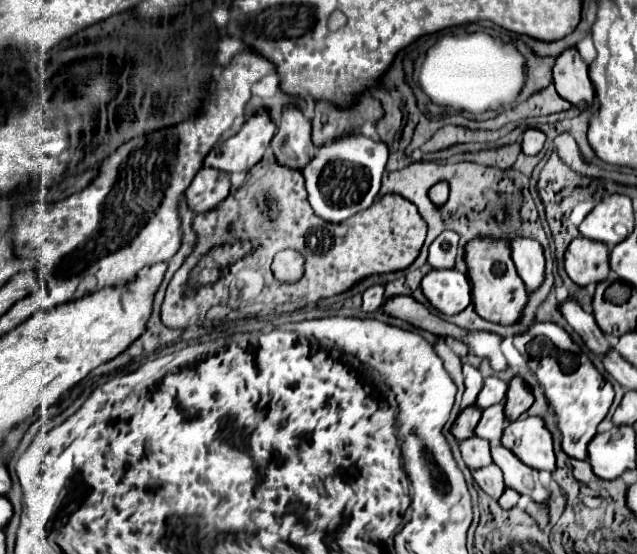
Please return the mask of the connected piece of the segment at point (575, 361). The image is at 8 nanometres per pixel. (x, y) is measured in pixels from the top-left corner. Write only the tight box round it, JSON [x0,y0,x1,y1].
[514,323,612,459]

